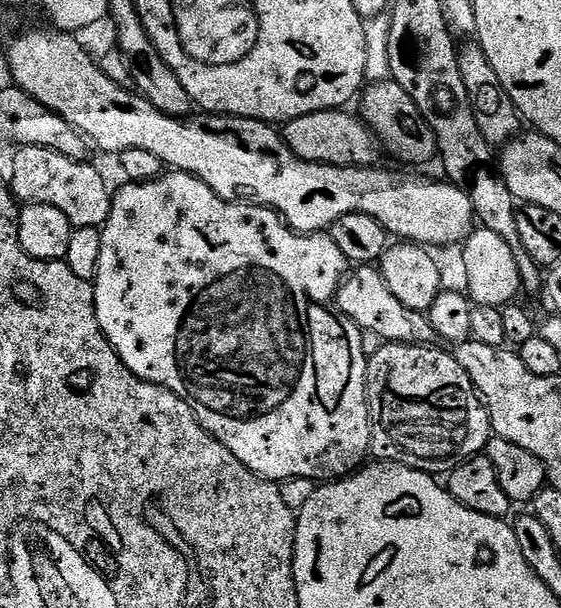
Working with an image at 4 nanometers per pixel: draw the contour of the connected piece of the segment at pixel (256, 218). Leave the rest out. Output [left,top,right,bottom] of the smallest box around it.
[93,170,371,482]

